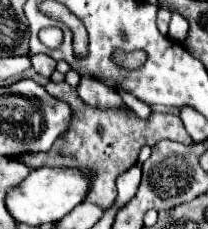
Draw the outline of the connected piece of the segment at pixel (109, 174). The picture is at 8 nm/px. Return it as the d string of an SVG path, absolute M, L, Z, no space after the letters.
M49 82L47 86L49 94L55 94L59 100L67 102L73 110L73 120L71 128L67 134L63 134L49 152L39 152L39 154L27 154L21 156L19 160L27 164L29 168L41 168L41 166L89 166L95 170L95 180L89 192L89 202L97 204L104 211L111 207L117 196L116 178L135 166L139 150L147 146L155 146L161 140L169 139L185 145L191 144L192 139L185 130L185 127L178 115L168 113L153 112L147 120L135 116L129 108L113 108L113 110L103 110L103 108L93 108L85 104L79 96L77 90L71 88L67 82Z

